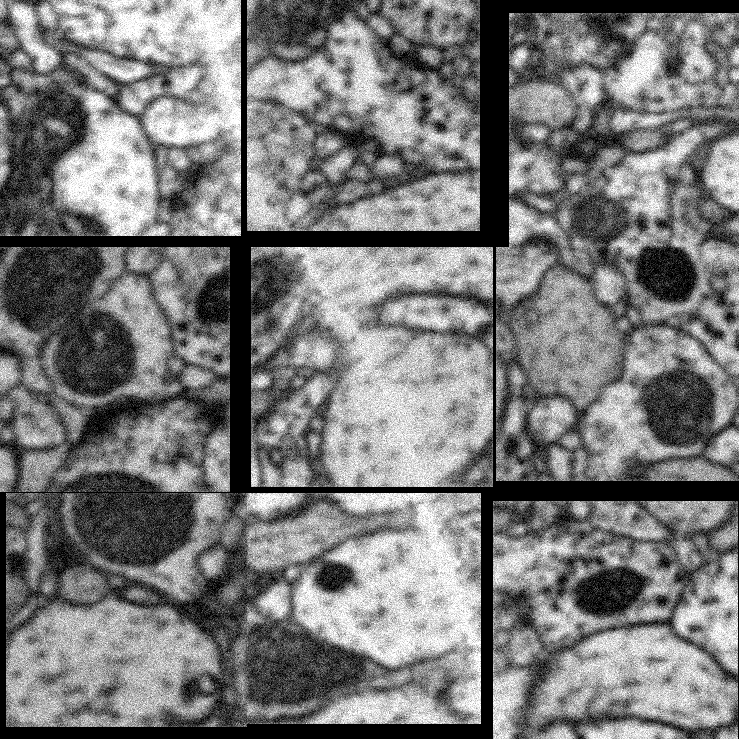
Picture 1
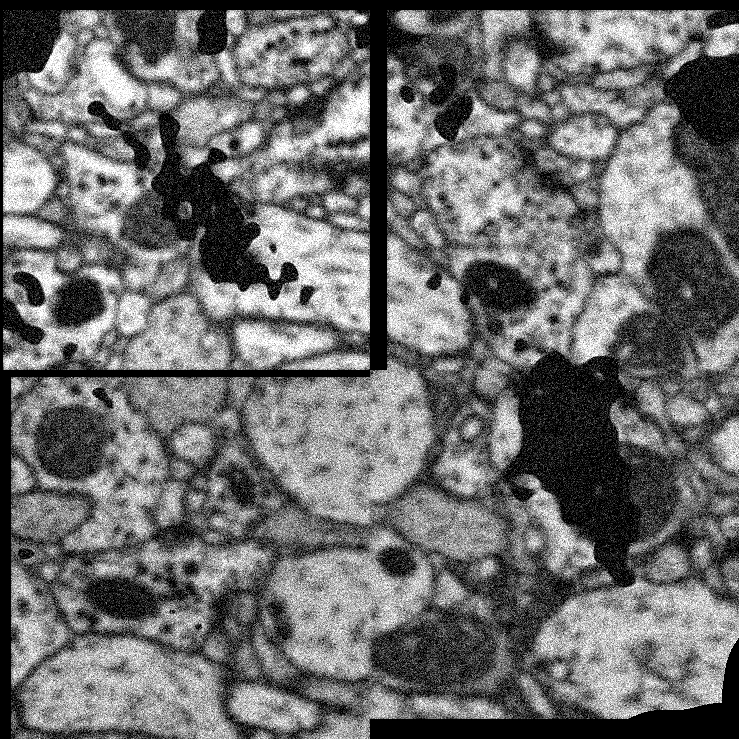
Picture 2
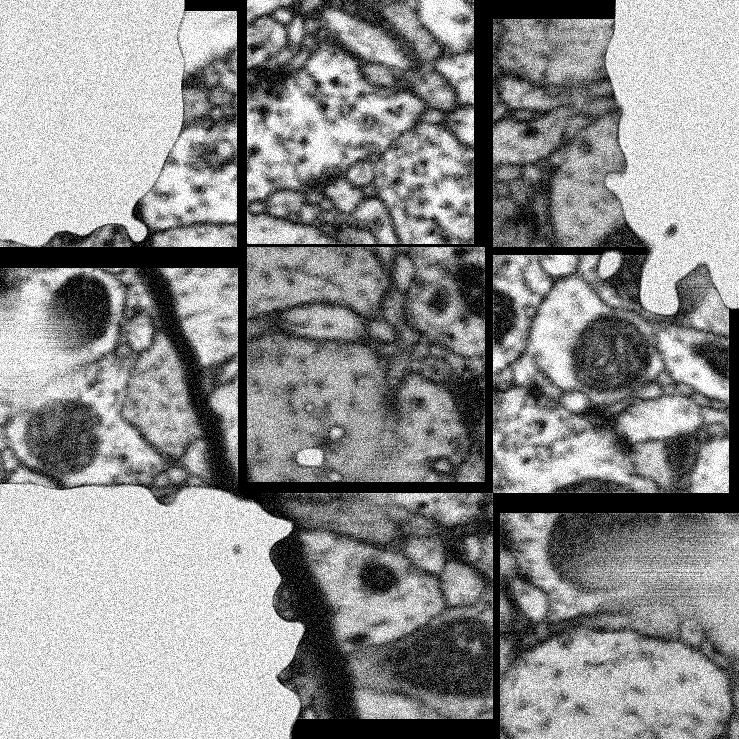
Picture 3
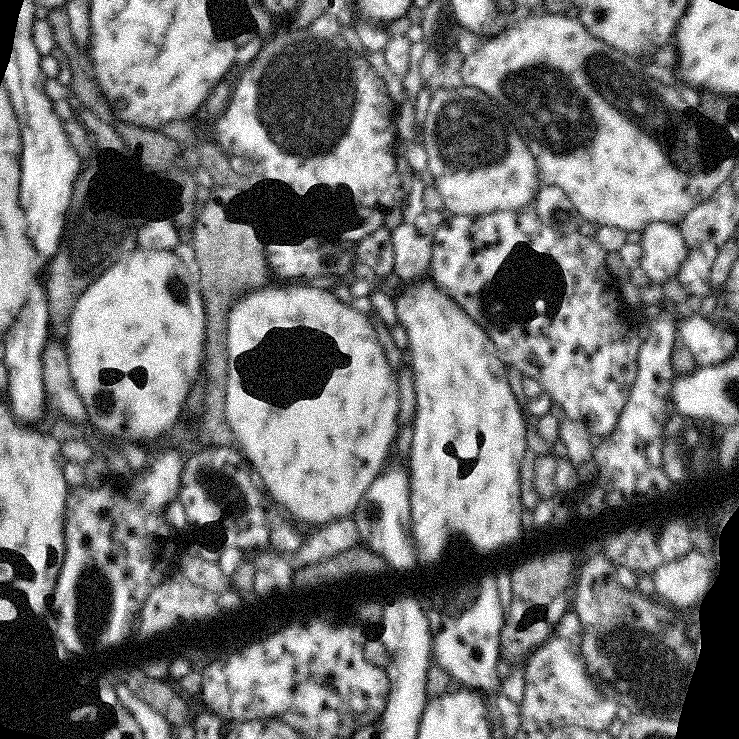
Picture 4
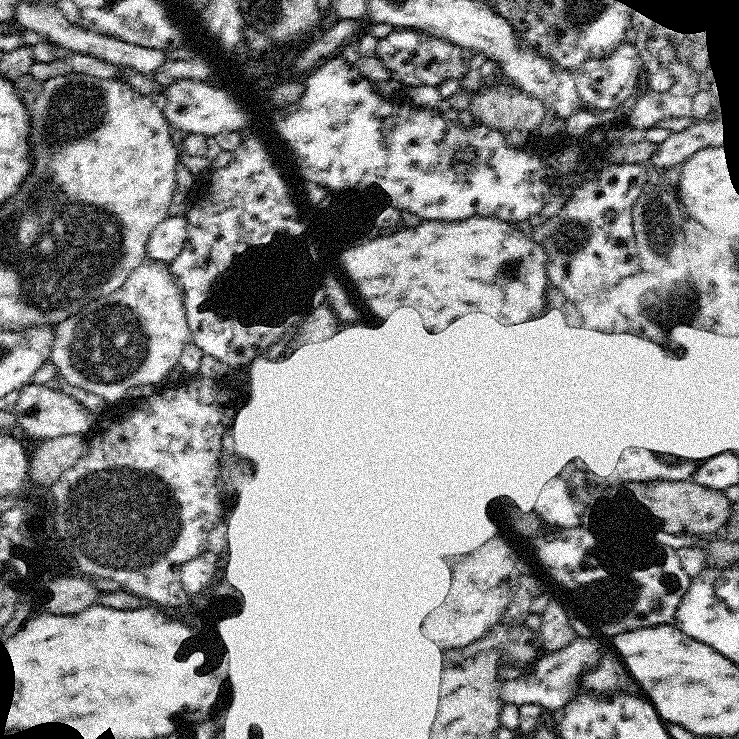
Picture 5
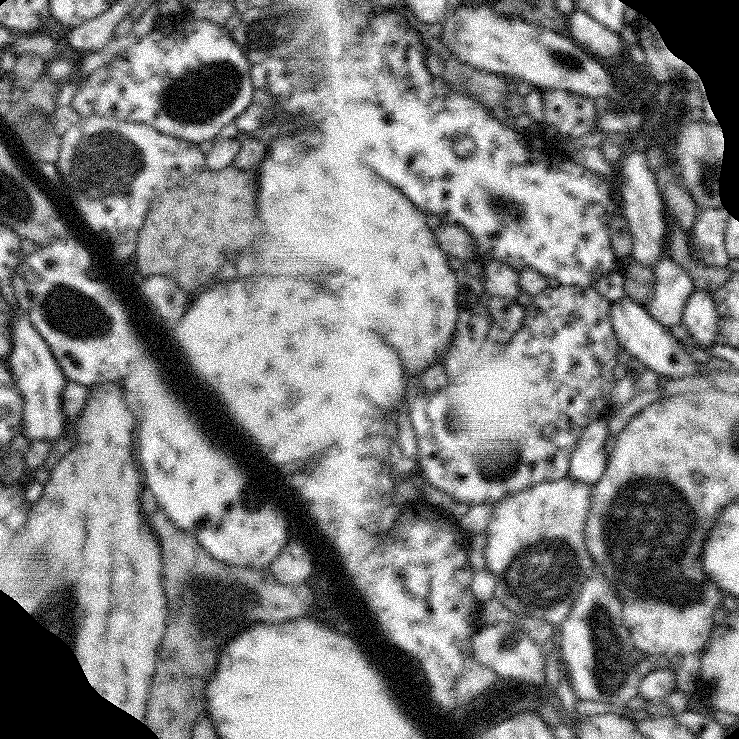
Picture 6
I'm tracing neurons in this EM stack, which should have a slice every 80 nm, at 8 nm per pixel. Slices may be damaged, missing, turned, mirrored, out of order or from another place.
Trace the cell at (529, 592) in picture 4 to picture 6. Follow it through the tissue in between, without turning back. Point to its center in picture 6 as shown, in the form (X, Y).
(489, 89)

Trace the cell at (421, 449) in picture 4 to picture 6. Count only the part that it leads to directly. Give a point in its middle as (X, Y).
(330, 189)

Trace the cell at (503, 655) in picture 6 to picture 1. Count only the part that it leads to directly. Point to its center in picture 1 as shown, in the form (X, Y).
(38, 427)

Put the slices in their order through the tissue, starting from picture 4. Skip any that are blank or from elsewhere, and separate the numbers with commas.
4, 2, 1, 5, 3, 6

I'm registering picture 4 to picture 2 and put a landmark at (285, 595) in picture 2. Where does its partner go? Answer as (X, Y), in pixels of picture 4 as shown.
(138, 412)

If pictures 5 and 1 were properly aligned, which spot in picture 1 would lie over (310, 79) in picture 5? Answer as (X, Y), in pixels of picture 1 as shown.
(327, 27)

